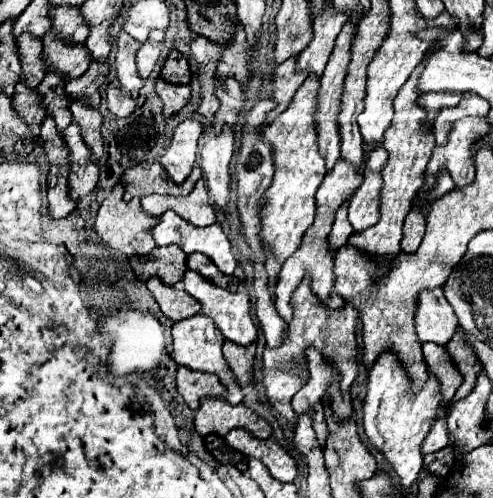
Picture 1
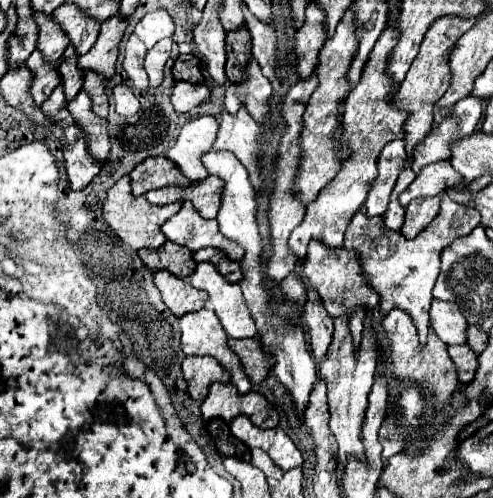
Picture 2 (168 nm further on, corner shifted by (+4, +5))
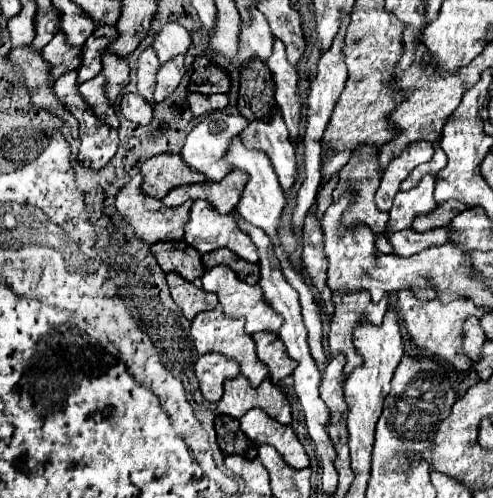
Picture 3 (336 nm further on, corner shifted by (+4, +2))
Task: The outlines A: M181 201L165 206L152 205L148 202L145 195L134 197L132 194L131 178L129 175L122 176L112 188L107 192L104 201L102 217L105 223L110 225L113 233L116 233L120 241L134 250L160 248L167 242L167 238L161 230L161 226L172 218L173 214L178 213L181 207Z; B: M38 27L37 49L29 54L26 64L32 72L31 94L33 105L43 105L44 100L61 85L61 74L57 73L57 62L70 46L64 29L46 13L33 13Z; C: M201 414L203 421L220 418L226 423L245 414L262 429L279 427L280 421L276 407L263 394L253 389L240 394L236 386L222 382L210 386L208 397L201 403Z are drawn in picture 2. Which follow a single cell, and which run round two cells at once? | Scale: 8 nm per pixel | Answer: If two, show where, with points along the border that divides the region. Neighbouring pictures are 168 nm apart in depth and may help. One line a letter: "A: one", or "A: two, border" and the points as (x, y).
A: one
B: two, border (36, 49), (46, 61), (54, 61), (56, 63)
C: one

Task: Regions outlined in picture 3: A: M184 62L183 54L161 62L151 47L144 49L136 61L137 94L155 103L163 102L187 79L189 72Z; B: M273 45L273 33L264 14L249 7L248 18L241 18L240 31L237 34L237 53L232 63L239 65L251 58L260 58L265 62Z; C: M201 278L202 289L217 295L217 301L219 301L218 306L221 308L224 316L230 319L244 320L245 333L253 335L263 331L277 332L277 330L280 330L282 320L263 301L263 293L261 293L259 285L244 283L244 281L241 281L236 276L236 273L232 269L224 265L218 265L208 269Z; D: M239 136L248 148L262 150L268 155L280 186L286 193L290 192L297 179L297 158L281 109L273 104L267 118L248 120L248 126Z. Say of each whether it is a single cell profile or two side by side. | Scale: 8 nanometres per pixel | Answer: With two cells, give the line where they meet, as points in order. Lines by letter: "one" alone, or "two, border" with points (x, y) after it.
A: two, border (161, 62), (155, 73), (152, 100)
B: one
C: one
D: one

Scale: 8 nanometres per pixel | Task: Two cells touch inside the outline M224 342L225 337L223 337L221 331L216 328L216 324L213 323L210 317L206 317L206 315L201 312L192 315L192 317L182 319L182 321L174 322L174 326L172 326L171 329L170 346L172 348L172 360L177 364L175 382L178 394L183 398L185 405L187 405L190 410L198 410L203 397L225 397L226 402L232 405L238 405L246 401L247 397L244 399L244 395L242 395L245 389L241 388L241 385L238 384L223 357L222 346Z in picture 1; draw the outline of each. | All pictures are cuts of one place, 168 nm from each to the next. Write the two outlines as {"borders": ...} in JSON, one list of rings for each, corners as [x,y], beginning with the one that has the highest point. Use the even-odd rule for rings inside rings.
{"borders":[[[[198,312],[196,315],[192,315],[192,317],[174,322],[174,326],[172,326],[171,329],[171,356],[177,366],[186,367],[191,371],[216,375],[220,384],[226,389],[226,402],[232,405],[238,405],[244,403],[247,397],[244,399],[242,393],[245,392],[245,389],[241,388],[241,385],[238,384],[223,357],[222,346],[224,342],[225,337],[223,337],[221,331],[216,328],[216,324],[213,323],[212,319]]],[[[177,366],[175,382],[178,394],[190,410],[198,410],[203,397],[218,398],[226,394],[216,375],[191,371],[183,366]]]]}

